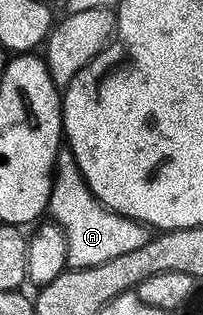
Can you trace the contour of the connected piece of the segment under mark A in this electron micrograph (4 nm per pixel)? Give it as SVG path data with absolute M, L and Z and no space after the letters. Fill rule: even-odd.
M68 147L62 148L57 155L53 170L53 193L49 196L47 213L65 232L67 265L71 269L86 269L107 263L107 259L115 259L115 255L123 255L123 251L135 251L135 247L143 247L147 240L146 226L112 213L93 196Z

